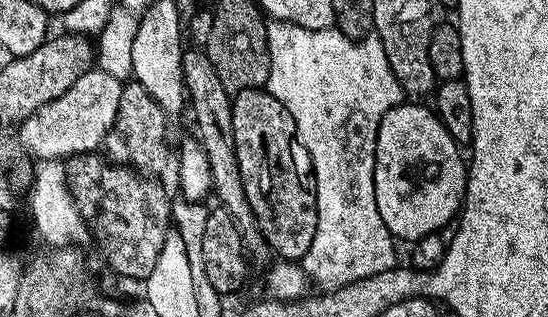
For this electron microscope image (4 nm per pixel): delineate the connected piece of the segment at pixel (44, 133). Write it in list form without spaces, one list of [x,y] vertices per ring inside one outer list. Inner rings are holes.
[[[91,67],[84,75],[80,75],[80,79],[76,79],[76,83],[72,83],[72,87],[68,87],[68,91],[64,91],[64,95],[60,95],[60,99],[52,99],[17,126],[19,147],[38,157],[39,162],[69,159],[79,153],[95,152],[116,123],[122,86],[121,80],[108,75],[103,69]]]

